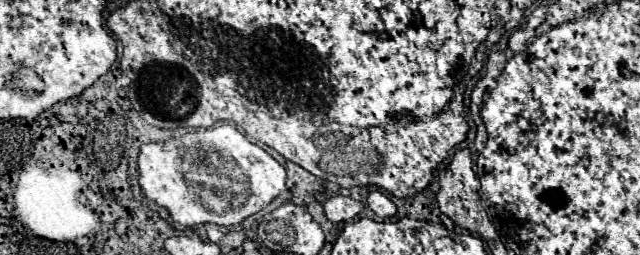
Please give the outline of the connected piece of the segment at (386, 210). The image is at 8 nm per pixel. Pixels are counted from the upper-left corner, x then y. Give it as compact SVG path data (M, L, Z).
M374 190L374 192L368 194L368 206L380 218L392 218L396 214L394 202L380 190Z

